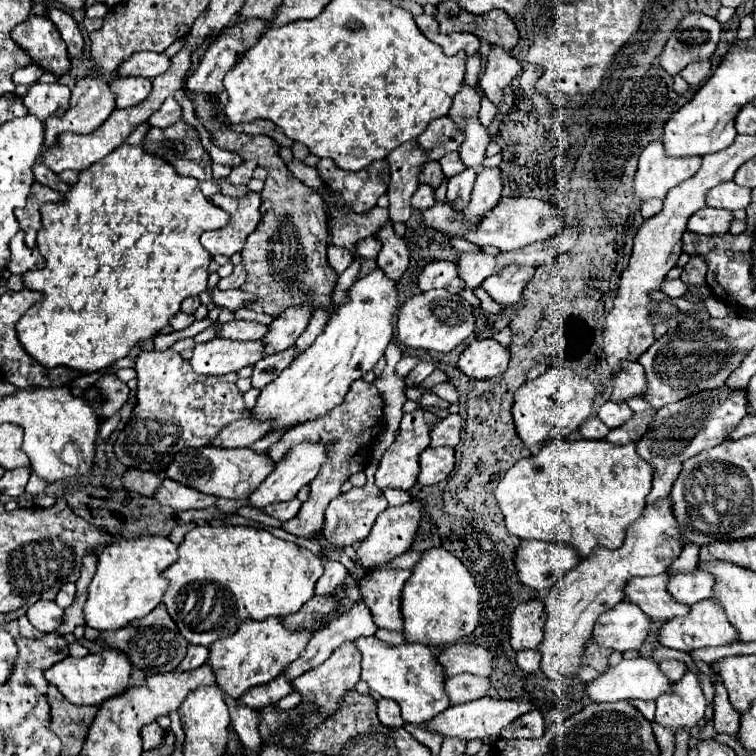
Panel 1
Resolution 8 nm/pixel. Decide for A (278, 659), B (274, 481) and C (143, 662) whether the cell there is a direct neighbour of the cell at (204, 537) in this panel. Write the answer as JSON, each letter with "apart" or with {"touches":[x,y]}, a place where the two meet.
{"A":{"touches":[241,623]},"B":"apart","C":{"touches":[175,622]}}

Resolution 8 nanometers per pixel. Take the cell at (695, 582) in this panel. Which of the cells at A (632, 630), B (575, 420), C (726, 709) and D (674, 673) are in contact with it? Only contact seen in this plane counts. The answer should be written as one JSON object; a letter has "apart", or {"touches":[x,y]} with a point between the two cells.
{"A":"apart","B":"apart","C":"apart","D":"apart"}

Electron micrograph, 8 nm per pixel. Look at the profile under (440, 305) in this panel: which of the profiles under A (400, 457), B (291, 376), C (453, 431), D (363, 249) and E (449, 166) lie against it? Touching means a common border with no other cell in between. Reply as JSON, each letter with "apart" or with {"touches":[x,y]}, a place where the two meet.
{"A":"apart","B":{"touches":[395,318]},"C":"apart","D":"apart","E":"apart"}

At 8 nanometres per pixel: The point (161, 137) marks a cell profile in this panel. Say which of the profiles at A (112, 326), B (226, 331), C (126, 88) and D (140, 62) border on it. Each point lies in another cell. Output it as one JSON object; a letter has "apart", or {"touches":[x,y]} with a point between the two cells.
{"A":{"touches":[168,163]},"B":"apart","C":"apart","D":"apart"}

